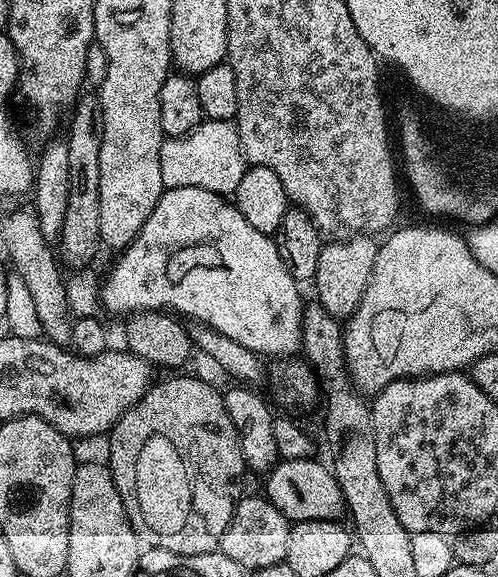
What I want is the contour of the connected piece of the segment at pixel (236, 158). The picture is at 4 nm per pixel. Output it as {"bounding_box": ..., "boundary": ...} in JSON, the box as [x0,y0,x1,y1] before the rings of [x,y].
{"bounding_box":[159,119,246,197],"boundary":[[[205,119],[186,135],[166,138],[159,149],[159,169],[163,169],[163,185],[166,189],[194,187],[229,197],[236,192],[246,166],[239,133],[228,119]]]}

